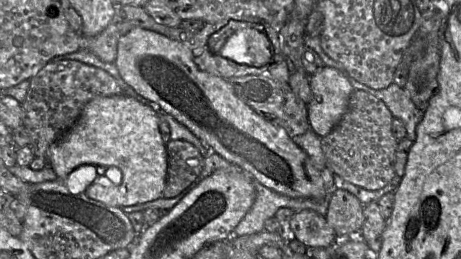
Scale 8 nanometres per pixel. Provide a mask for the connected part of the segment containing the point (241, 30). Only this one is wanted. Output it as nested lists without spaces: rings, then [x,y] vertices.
[[[231,20],[228,25],[218,30],[209,40],[209,49],[214,54],[233,60],[239,64],[248,63],[250,49],[257,50],[261,65],[270,61],[268,45],[270,40],[256,28],[249,28],[243,22]]]

